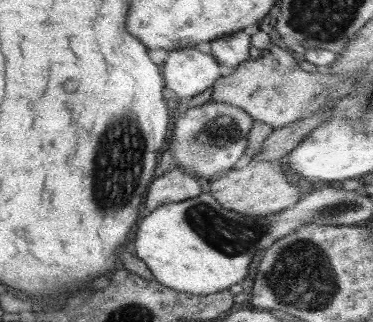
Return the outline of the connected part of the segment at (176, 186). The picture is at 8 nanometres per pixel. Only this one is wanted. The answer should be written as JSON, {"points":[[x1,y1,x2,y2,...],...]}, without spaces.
{"points":[[174,167,152,179,145,194,144,207,139,210,138,221,160,205,186,201,199,193,198,178]]}

